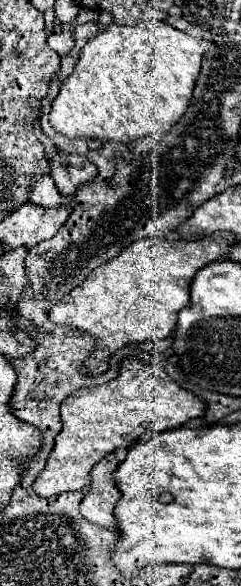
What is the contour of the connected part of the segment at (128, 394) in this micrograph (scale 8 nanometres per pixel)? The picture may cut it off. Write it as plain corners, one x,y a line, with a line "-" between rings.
124,362
122,372
112,382
74,390
62,402
62,432
56,436
56,446
46,468
34,482
34,492
38,496
56,496
88,488
90,470
106,454
116,448
130,448
146,436
178,428
192,418
204,416
208,404
200,396
158,374
166,372
160,366
130,366
130,362

